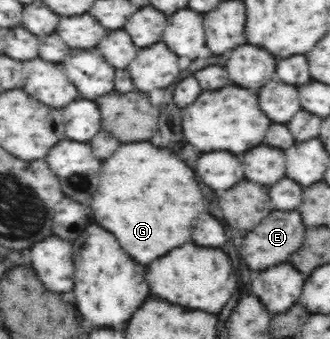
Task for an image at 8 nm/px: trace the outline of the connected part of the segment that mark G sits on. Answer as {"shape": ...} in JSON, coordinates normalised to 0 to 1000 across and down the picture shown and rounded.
{"shape":[[[452,419],[373,425],[336,466],[324,466],[306,490],[306,537],[294,566],[300,572],[276,584],[288,655],[318,678],[342,684],[367,714],[373,737],[427,779],[452,779],[470,761],[506,749],[518,732],[579,714],[579,661],[603,637],[603,625],[615,625],[621,602],[585,501],[524,448],[500,437],[470,437]]]}

